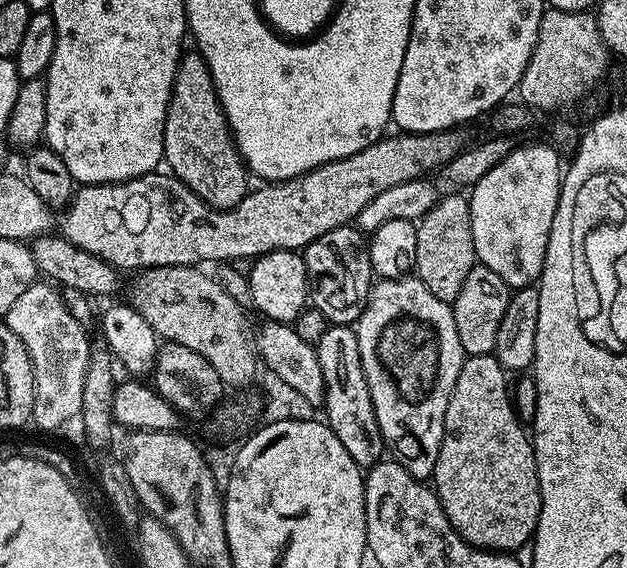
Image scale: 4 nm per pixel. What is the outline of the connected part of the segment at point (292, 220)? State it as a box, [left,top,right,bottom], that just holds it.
[60,127,467,270]

